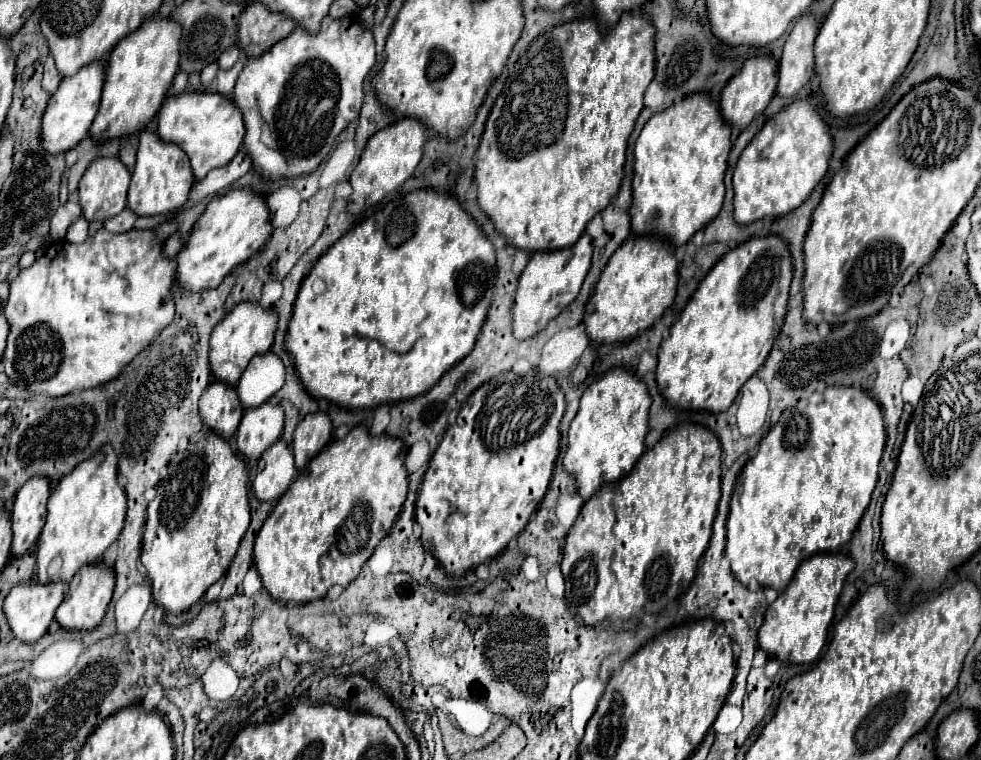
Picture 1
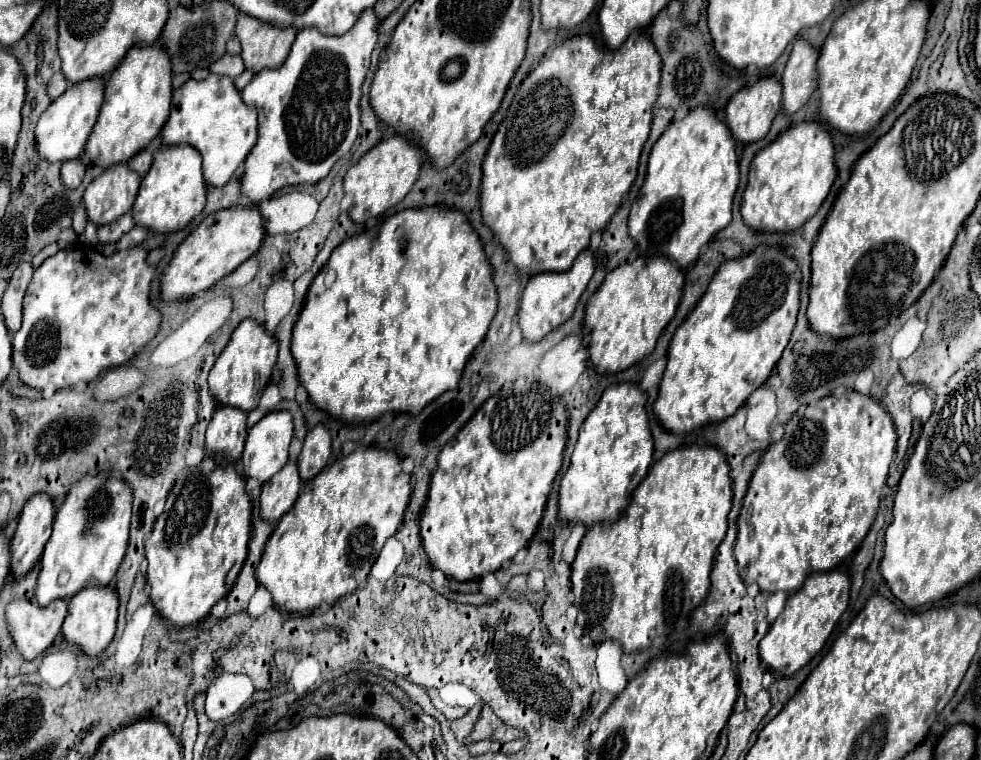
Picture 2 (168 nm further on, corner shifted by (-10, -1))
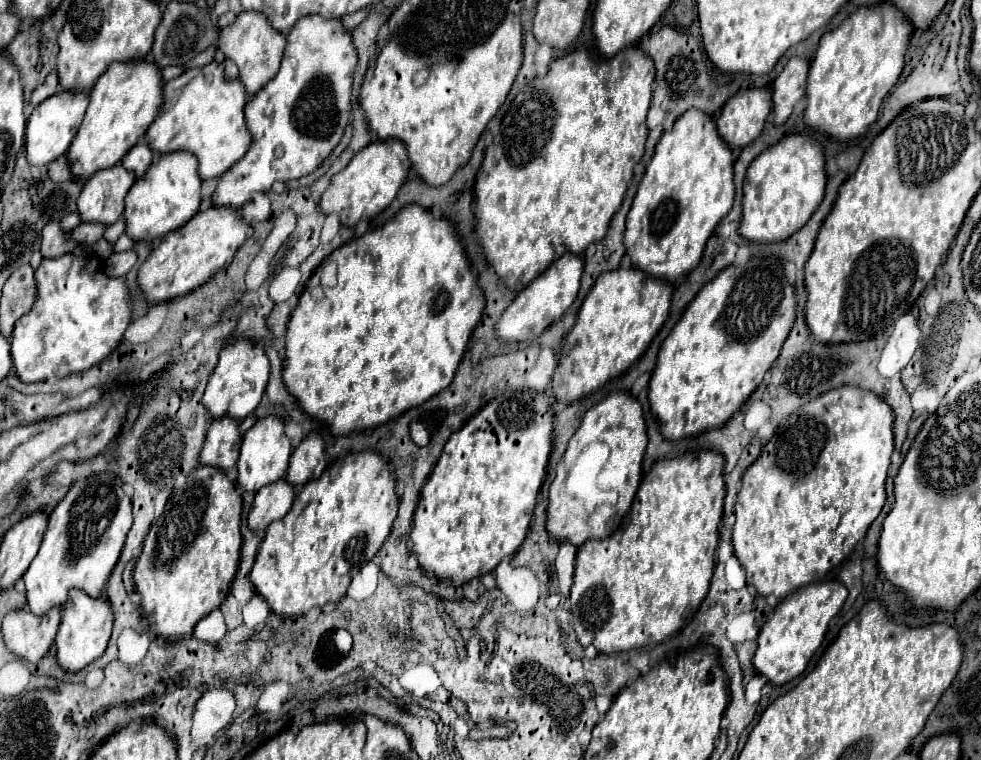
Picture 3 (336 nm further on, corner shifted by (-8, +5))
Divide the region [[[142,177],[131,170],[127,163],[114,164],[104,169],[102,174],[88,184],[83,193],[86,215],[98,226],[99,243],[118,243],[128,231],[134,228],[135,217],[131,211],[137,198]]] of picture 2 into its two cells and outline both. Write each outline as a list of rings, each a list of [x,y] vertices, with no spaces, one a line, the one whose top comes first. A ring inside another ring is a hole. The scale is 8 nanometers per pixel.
[[[127,163],[114,164],[88,184],[83,193],[86,215],[96,226],[111,224],[131,212],[142,177]]]
[[[127,212],[111,224],[98,226],[97,235],[99,243],[118,243],[128,231],[134,228],[135,217],[131,212]]]

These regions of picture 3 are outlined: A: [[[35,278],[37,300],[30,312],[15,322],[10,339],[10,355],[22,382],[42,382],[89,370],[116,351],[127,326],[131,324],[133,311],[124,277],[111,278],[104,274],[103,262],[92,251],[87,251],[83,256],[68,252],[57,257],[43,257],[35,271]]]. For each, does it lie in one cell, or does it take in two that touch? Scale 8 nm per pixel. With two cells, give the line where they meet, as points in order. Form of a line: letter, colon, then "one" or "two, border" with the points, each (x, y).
A: one

